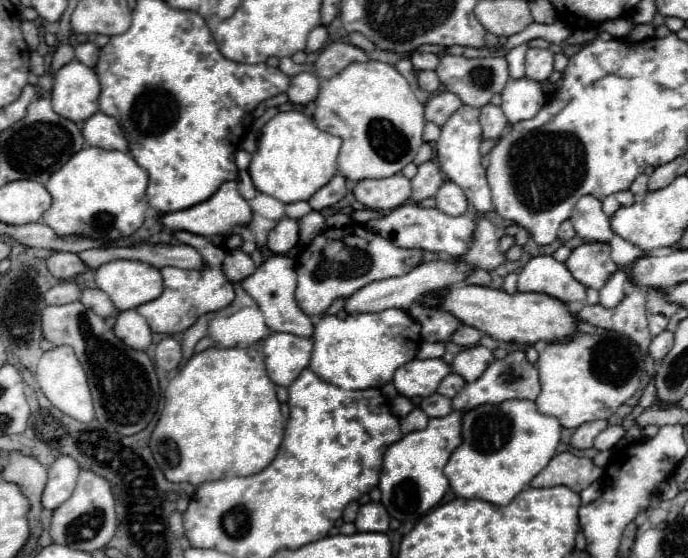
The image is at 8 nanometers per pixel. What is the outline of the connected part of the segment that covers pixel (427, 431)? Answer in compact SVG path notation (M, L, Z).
M451 411L447 417L431 419L421 431L405 435L393 443L383 455L383 467L379 477L379 489L383 481L383 507L397 521L419 521L429 509L433 509L449 489L449 481L443 473L453 447L461 443L461 411Z

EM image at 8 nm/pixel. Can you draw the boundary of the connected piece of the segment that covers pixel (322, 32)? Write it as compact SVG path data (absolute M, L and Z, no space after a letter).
M321 25L321 27L315 27L309 37L307 37L307 47L305 47L305 53L317 53L321 51L325 45L327 45L329 37L327 37L327 29Z

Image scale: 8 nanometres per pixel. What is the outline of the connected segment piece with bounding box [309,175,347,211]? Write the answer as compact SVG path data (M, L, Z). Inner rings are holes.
M335 175L327 185L323 185L311 199L309 205L315 211L325 211L327 207L339 203L347 195L347 179L343 175Z

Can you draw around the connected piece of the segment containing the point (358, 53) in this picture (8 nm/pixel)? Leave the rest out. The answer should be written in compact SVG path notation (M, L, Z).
M329 43L317 57L315 65L317 65L317 75L323 79L329 79L333 75L337 75L339 71L343 71L347 65L351 65L353 61L369 61L369 57L365 55L363 49L351 45L351 43Z

